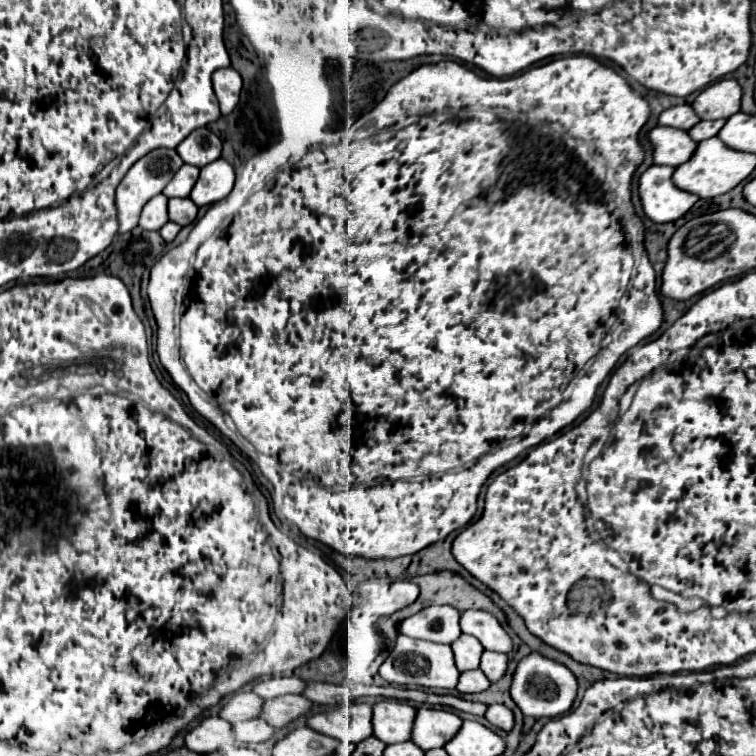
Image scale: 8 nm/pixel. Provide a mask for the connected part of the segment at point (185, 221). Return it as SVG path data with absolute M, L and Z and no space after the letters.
M170 198L168 212L170 212L172 222L176 222L180 226L188 226L196 220L198 206L190 198Z

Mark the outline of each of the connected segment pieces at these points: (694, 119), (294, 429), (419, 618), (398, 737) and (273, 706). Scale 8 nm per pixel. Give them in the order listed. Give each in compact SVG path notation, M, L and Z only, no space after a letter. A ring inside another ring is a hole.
M688 104L682 106L672 106L668 110L664 110L658 118L660 126L672 126L672 128L680 128L680 130L690 130L692 126L696 126L700 122L700 118L696 116L694 108Z
M574 54L567 55L566 57L556 58L548 64L542 64L542 66L534 66L518 76L512 76L512 78L490 78L490 84L484 84L484 90L478 92L478 84L476 80L478 74L476 72L462 72L462 64L456 62L456 60L442 60L442 62L436 62L436 64L424 64L420 68L416 68L414 72L410 72L406 78L402 78L398 84L394 84L394 88L390 88L390 92L386 94L386 98L376 106L372 108L370 112L366 112L364 116L360 116L352 126L346 126L342 130L320 130L316 136L312 136L308 132L308 142L306 140L288 140L288 138L282 138L278 140L276 144L276 154L274 154L274 162L270 164L272 168L276 168L274 172L266 174L266 162L262 162L262 168L250 168L248 170L242 170L238 176L260 176L260 178L254 178L250 184L244 184L244 182L238 182L238 186L246 186L250 188L248 196L244 198L246 202L238 208L236 214L232 214L230 222L232 224L232 234L240 234L240 236L232 236L232 240L216 240L214 236L226 236L226 226L222 226L220 230L214 232L214 222L216 218L202 218L196 228L192 230L192 234L196 234L196 246L200 246L196 250L196 258L194 256L186 256L184 254L184 244L168 250L150 270L150 282L148 282L148 298L150 298L150 306L152 306L152 312L156 310L156 316L162 316L166 320L158 320L158 342L160 342L160 350L156 348L158 356L160 356L160 362L162 366L168 370L168 374L172 376L172 380L188 394L188 400L190 404L194 406L194 410L198 414L202 414L206 420L210 420L224 436L228 436L244 454L248 454L262 470L262 474L270 480L270 482L300 482L300 486L296 486L288 496L282 496L282 510L284 510L284 516L306 536L306 538L312 538L312 540L318 540L326 546L330 546L332 550L338 550L346 556L360 556L360 558L366 558L366 560L392 560L392 558L400 558L400 556L408 556L408 554L416 554L420 552L422 548L434 544L434 542L440 542L444 540L450 532L454 530L462 530L470 520L472 516L476 514L476 508L478 508L478 494L480 494L480 488L482 484L488 480L488 476L504 466L506 462L510 462L512 458L516 458L518 454L522 454L524 450L532 448L532 446L538 446L540 442L552 438L556 432L560 432L562 428L570 426L594 400L596 396L596 390L598 386L602 384L602 380L610 374L610 370L616 366L618 358L630 350L632 346L636 346L638 342L642 342L644 338L648 338L650 334L654 334L660 324L662 324L662 316L664 316L664 310L662 310L662 302L660 302L660 294L656 292L656 278L654 278L654 268L652 270L652 264L647 256L647 253L642 254L640 260L640 266L638 266L638 274L636 274L636 280L634 280L634 286L630 290L630 296L628 300L622 304L620 300L624 298L626 290L628 290L628 282L630 282L630 274L632 274L632 266L634 266L634 256L632 256L632 237L633 234L642 234L644 239L645 227L642 221L637 221L636 218L630 220L632 216L632 202L630 202L630 182L632 182L632 176L634 172L638 170L638 166L644 162L644 148L638 140L638 134L640 130L644 128L644 124L648 122L652 110L650 110L650 104L648 100L642 96L642 94L636 94L630 84L610 66L606 66L604 62L596 60L594 56L588 54ZM536 148L570 148L570 150L536 150ZM604 182L610 182L610 188L604 186ZM194 270L194 276L190 276L190 292L186 296L186 308L184 308L184 314L180 318L179 329L179 343L180 343L180 355L178 356L178 338L176 338L176 324L174 324L174 288L176 282L180 284L182 276L186 272L192 272ZM614 322L618 322L616 330L612 332L612 342L610 346L606 348L600 348L600 342L602 338L610 332L610 328L614 326ZM560 402L566 402L568 404L568 410L558 410L558 404ZM224 412L234 420L238 422L236 430L232 430L226 420L224 420ZM302 482L314 482L318 486L314 488L308 488L308 506L302 506Z
M430 606L400 624L400 634L418 640L452 644L460 634L460 612L450 606Z
M384 700L374 708L374 736L384 744L398 744L412 740L412 726L416 718L416 706L408 702Z
M288 694L288 696L278 696L274 700L268 700L262 716L268 724L274 724L276 728L284 728L292 720L306 716L312 710L314 702L310 702L306 696L300 694Z

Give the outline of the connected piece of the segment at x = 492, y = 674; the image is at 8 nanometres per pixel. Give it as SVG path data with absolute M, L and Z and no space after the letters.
M488 650L482 654L480 670L486 674L486 678L490 682L498 682L506 674L506 666L508 666L508 656L506 654L488 652Z

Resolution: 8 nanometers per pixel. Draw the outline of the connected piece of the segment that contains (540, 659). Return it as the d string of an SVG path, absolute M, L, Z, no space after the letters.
M532 652L530 656L526 656L518 662L510 694L524 716L554 718L554 716L566 714L572 708L572 704L576 700L576 690L578 690L578 682L566 666L562 666L554 660L548 660L538 652Z

